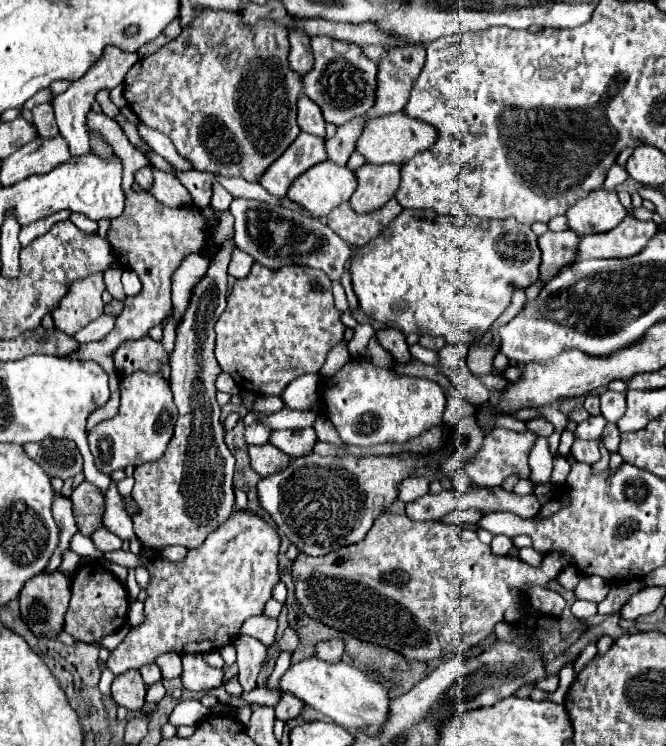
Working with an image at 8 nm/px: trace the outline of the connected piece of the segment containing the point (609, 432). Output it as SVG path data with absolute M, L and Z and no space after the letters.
M606 424L608 428L604 428L602 436L600 436L600 442L606 446L608 452L616 452L618 450L618 444L620 444L620 432L616 428L616 424Z

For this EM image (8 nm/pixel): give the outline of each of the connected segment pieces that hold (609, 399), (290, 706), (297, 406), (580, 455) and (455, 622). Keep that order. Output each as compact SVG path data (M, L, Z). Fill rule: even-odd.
M604 390L600 394L600 410L608 422L618 422L622 418L622 412L626 412L624 408L626 408L626 396L624 394L612 392L612 390Z
M284 692L280 704L276 704L274 710L276 710L276 718L278 718L278 720L288 722L288 720L298 718L298 716L302 714L302 710L304 710L304 702L298 700L298 698L294 698L294 696L290 696L288 692Z
M300 376L294 380L288 390L282 394L282 400L292 410L310 410L310 406L320 398L322 386L318 376Z
M576 440L572 444L572 456L584 464L596 464L600 460L600 448L596 440Z
M382 512L362 542L318 558L300 554L294 562L292 576L296 598L310 618L318 618L322 624L360 640L392 648L406 658L428 662L456 650L468 652L472 646L486 640L494 632L494 626L504 620L504 612L514 600L524 600L524 606L528 606L526 584L544 588L546 582L556 580L570 564L572 560L568 554L550 552L544 556L542 566L534 568L520 558L494 556L490 546L482 544L472 530L446 526L442 522L414 522L404 514ZM512 586L522 590L520 596L512 594Z

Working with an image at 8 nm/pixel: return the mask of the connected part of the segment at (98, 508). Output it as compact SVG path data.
M84 480L70 496L72 510L76 516L78 532L84 536L92 536L102 526L102 512L106 510L104 492L98 490L94 484Z

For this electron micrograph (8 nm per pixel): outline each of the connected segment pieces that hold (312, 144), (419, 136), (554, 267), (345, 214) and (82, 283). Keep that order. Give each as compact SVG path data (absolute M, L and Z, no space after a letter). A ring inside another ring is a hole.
M300 132L298 138L290 144L290 148L266 170L260 184L274 196L284 198L290 184L304 174L314 164L328 160L324 138L318 138L308 132Z
M394 112L394 114L382 116L382 118L370 120L368 126L364 128L362 136L356 142L356 150L366 158L368 164L398 164L398 166L402 166L412 156L434 146L436 140L438 140L438 132L430 124L416 120L412 116L406 116L404 112Z
M544 232L538 238L538 246L542 250L540 264L540 280L542 284L550 282L562 268L578 262L578 244L580 236L576 232Z
M394 198L388 204L384 204L378 212L370 214L356 214L346 202L328 214L328 226L334 232L338 232L348 244L364 246L370 240L374 240L384 228L388 228L400 212L402 206Z
M92 274L82 280L74 280L70 290L60 300L60 304L50 312L54 318L54 326L68 336L74 336L80 328L102 316L104 302L102 292L106 290L102 274Z

